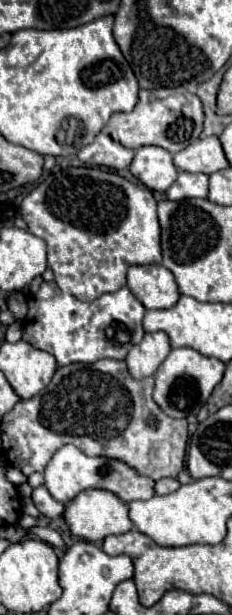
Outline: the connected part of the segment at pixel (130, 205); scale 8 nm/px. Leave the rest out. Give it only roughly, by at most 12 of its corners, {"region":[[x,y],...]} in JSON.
{"region":[[98,167],[24,197],[58,287],[82,301],[162,261],[152,191]]}

